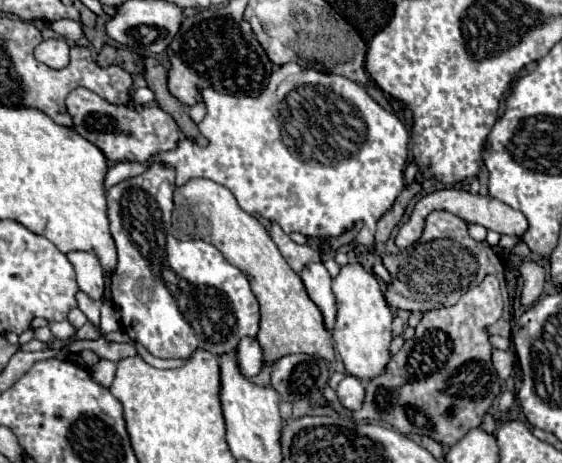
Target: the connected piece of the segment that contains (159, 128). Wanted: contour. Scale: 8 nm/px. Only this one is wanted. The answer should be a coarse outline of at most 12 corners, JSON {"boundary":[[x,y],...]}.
{"boundary":[[67,96],[75,132],[109,162],[173,150],[175,120],[159,106]]}

